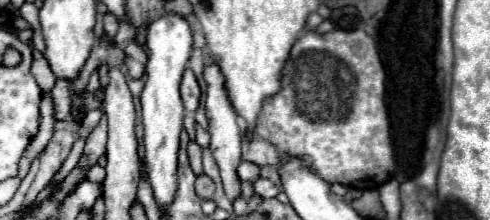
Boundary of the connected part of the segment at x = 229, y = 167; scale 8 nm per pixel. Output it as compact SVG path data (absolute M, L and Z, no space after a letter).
M206 64L204 68L204 78L208 82L208 98L206 98L206 116L210 120L210 150L212 150L212 156L220 168L220 176L222 176L222 186L224 186L224 194L228 196L230 202L238 200L240 198L240 178L236 174L236 168L238 164L242 162L240 158L240 142L242 142L242 136L240 136L240 130L238 130L238 124L236 124L236 112L228 100L228 94L224 90L224 76L220 72L220 68L216 64Z

